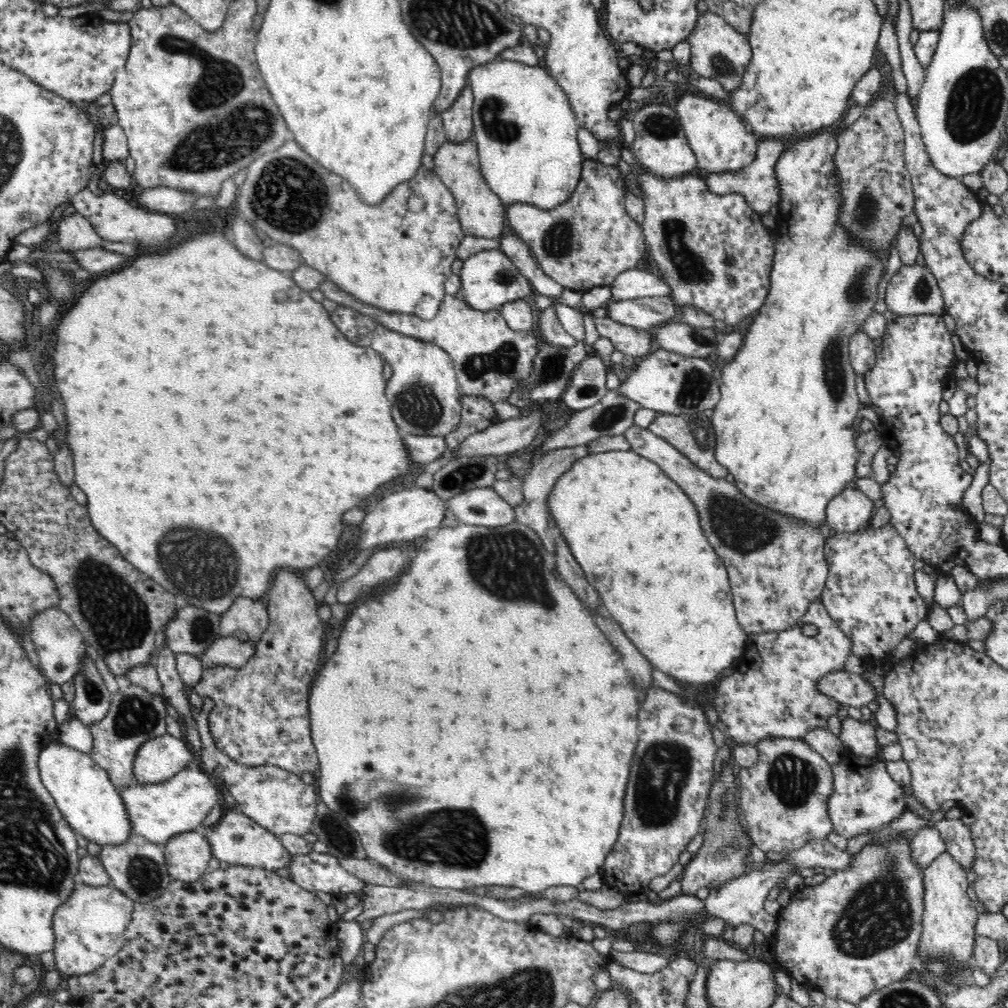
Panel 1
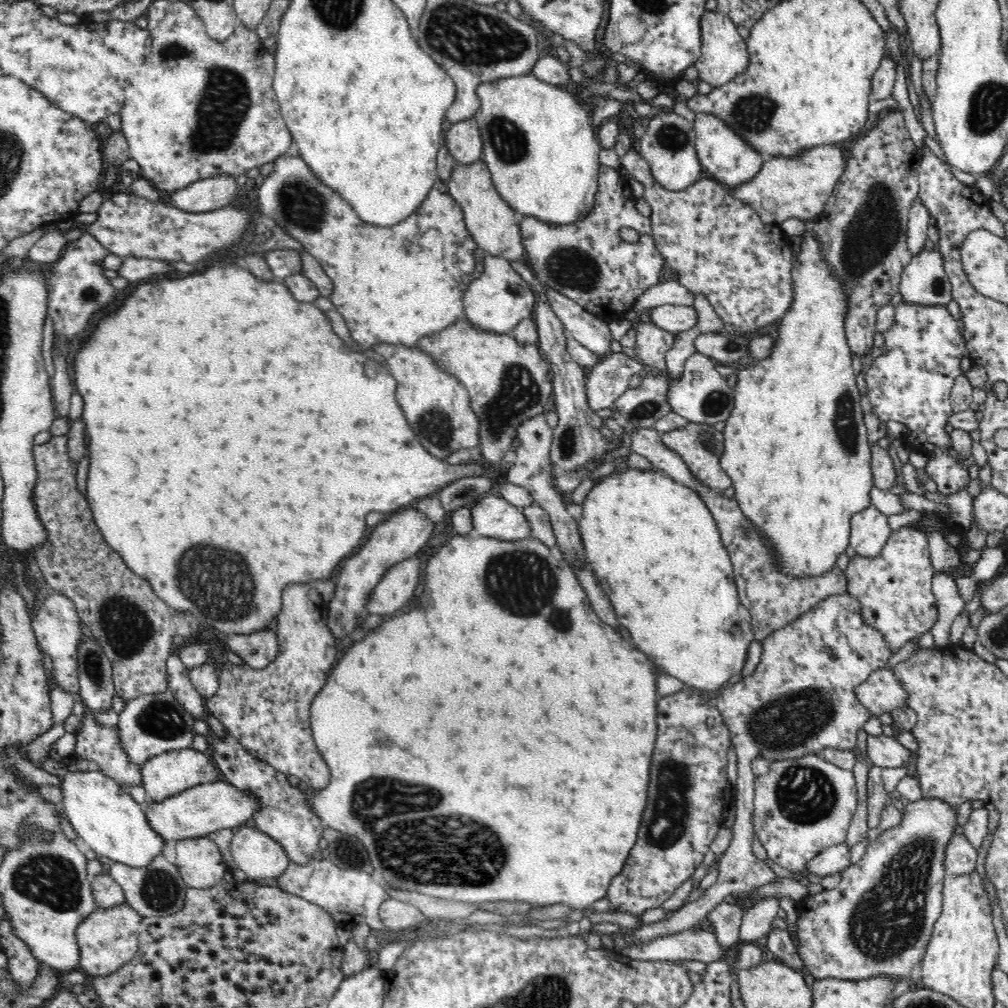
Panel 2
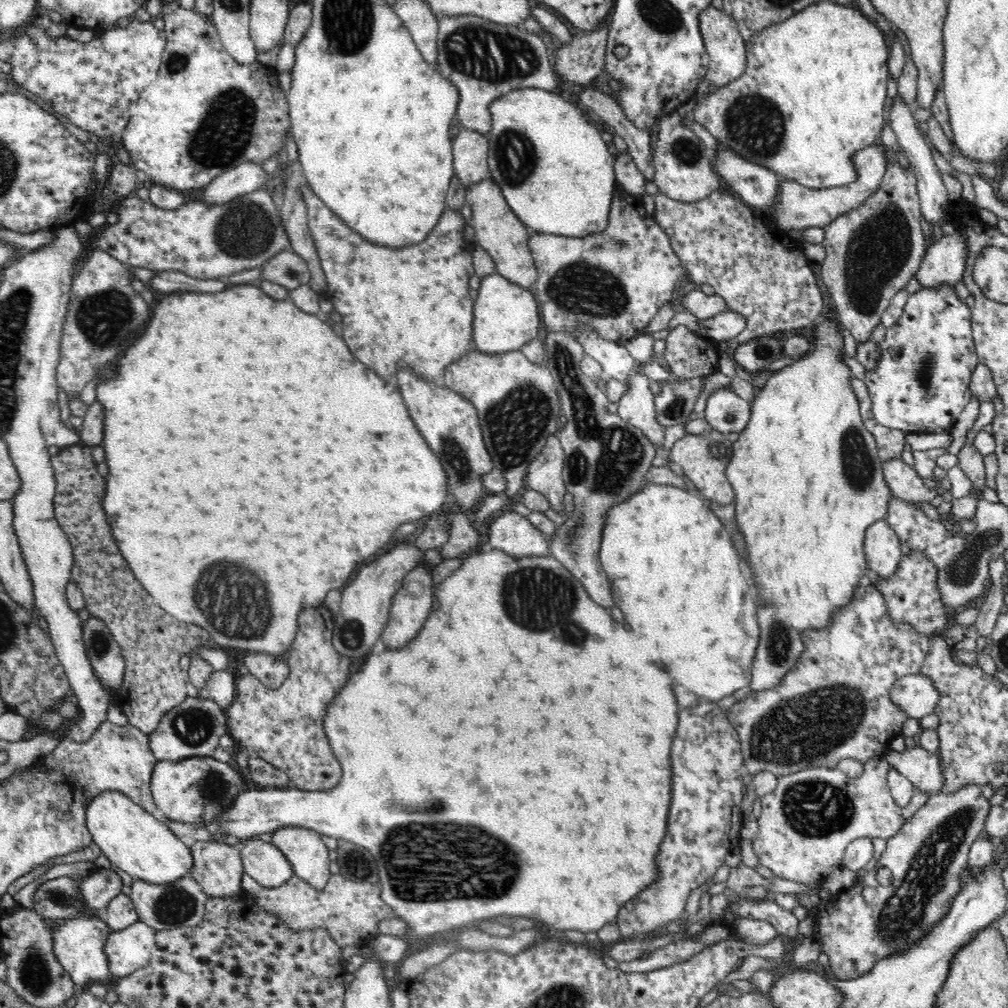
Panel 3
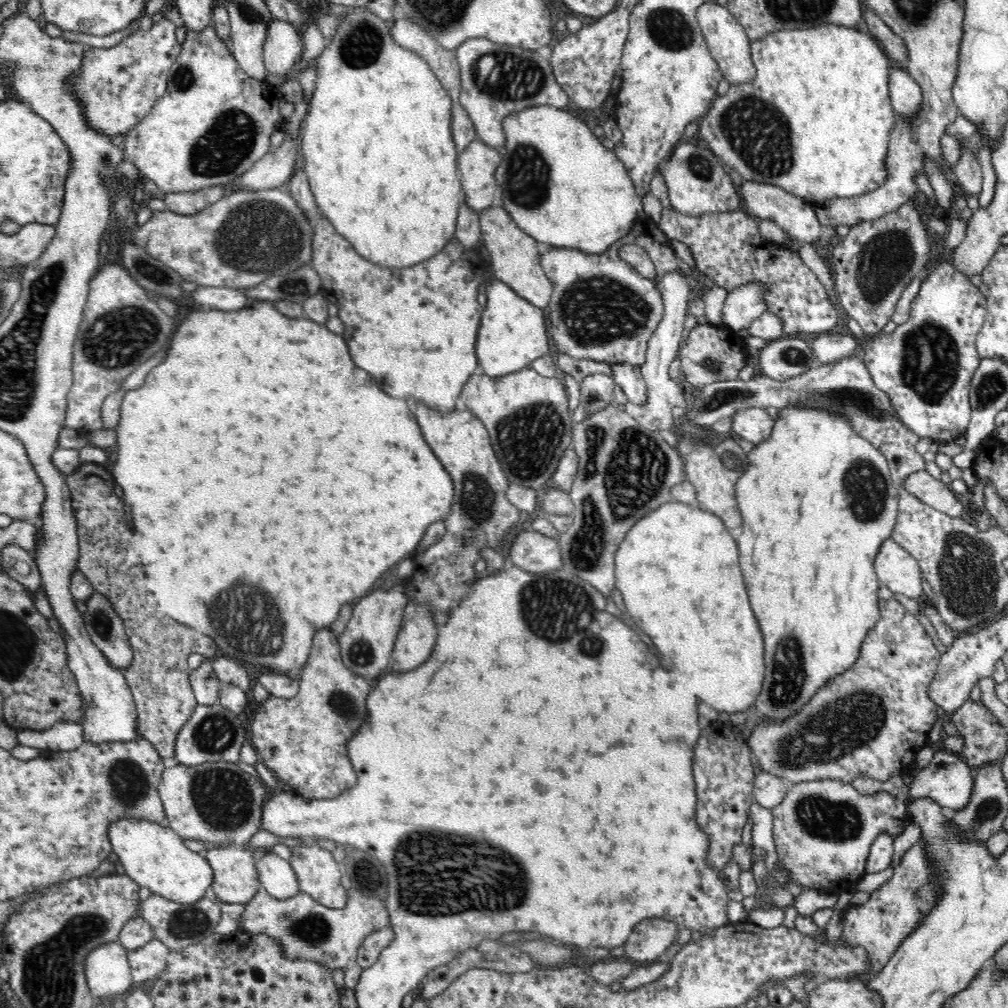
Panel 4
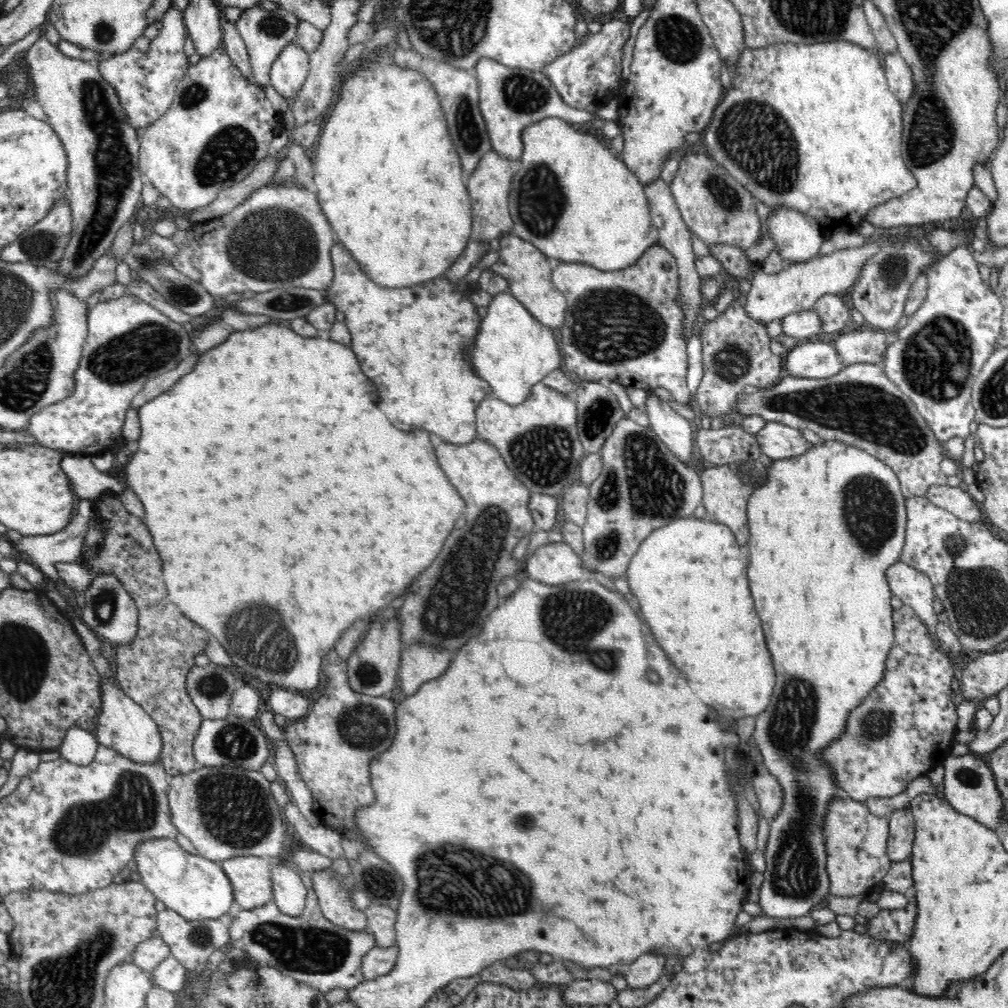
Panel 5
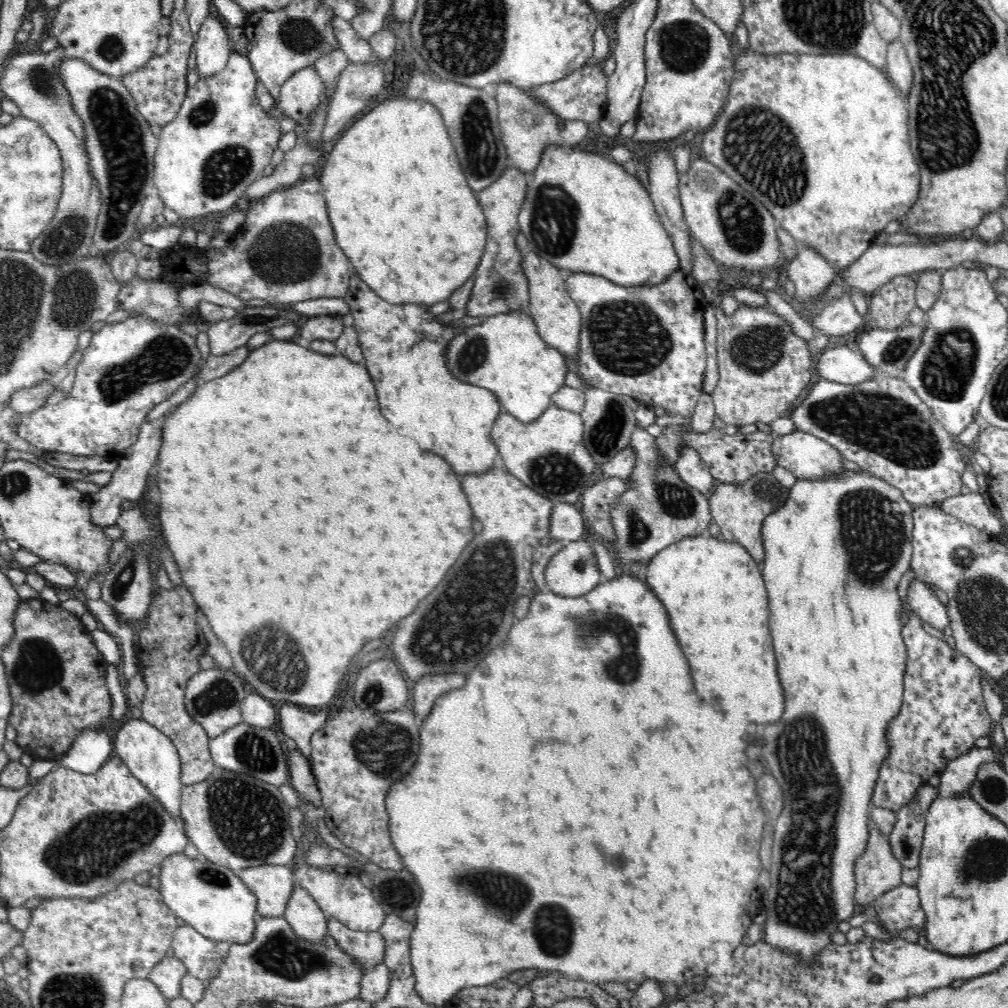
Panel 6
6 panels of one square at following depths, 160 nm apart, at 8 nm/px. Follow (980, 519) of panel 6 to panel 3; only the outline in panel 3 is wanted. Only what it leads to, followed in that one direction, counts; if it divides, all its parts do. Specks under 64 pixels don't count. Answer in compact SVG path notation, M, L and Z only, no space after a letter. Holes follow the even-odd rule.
M902 459L882 462L884 480L894 497L917 503L930 519L942 518L938 507L932 503L941 492L941 488L927 488L923 478Z

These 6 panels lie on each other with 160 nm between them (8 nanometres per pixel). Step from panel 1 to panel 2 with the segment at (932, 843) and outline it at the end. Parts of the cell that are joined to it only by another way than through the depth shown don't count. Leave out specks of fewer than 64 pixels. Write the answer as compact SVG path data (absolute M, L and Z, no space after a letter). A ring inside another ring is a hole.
M962 833L952 834L946 854L944 854L944 867L947 874L968 875L976 871L978 851L976 847Z

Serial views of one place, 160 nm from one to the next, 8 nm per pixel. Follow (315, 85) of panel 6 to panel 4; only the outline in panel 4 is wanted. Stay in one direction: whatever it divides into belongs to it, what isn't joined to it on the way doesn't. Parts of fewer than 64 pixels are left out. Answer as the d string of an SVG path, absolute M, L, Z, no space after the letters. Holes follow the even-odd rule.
M274 18L268 24L264 44L263 62L267 72L274 76L285 76L286 81L294 77L294 64L299 62L304 47L297 28Z

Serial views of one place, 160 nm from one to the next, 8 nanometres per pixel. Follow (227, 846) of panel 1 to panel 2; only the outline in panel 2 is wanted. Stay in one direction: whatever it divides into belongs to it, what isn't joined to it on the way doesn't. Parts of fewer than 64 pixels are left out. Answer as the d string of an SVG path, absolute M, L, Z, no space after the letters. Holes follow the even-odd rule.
M246 825L234 829L233 833L230 855L248 879L271 881L286 871L289 856L271 836Z

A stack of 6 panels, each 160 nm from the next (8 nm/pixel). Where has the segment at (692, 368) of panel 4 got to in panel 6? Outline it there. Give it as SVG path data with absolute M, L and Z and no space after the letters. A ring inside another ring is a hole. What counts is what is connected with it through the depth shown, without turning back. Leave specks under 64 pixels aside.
M712 299L717 319L717 363L719 381L710 396L714 402L717 422L721 426L756 425L758 422L772 423L777 419L787 418L795 405L803 398L808 388L820 379L816 376L816 363L806 345L806 341L797 336L788 322L780 317L771 307L749 307L742 303L729 315L721 312L720 303Z

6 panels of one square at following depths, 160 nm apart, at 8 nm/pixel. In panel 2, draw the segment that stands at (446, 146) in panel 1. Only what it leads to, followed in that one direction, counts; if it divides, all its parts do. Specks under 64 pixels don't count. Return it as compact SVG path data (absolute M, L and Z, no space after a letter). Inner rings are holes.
M481 160L472 164L456 164L448 180L448 193L463 210L465 224L477 248L508 262L524 263L524 245L520 234L519 216L503 200L492 182L487 165Z

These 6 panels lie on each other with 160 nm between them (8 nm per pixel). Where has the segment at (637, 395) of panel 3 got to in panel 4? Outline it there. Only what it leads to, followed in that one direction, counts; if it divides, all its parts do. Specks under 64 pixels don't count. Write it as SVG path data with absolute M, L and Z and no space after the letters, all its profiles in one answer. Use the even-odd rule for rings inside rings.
M672 272L664 275L658 280L657 287L663 300L663 316L658 324L658 328L648 340L648 350L646 350L646 360L640 366L642 377L646 381L646 389L648 389L648 401L644 405L638 405L626 402L622 408L626 414L633 420L636 420L642 427L652 430L653 432L668 430L673 425L674 418L672 416L673 408L684 409L687 406L686 394L688 387L682 381L676 381L670 377L668 368L670 363L678 357L678 350L682 344L682 336L684 336L684 324L686 324L686 312L688 312L688 304L692 300L690 294L690 282L693 277L686 276L682 272Z

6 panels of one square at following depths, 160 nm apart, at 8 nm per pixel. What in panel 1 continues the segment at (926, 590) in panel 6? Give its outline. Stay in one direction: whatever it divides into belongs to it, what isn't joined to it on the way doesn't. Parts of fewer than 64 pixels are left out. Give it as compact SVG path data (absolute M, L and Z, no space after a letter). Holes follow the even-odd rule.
M848 486L826 506L826 522L836 533L858 533L871 527L874 504L856 486Z

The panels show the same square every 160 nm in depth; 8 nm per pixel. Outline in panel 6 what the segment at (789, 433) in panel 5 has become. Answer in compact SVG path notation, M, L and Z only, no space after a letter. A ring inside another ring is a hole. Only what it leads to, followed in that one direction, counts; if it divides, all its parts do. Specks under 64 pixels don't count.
M803 431L776 435L772 452L778 466L802 480L838 478L845 470L842 454L828 442Z

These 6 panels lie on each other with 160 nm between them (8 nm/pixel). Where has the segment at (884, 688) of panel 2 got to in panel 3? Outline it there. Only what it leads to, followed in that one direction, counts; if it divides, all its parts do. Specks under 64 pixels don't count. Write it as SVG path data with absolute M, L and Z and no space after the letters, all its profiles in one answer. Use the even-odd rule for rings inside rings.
M908 675L898 677L894 688L890 690L890 699L908 716L919 719L934 714L940 691L926 675Z

